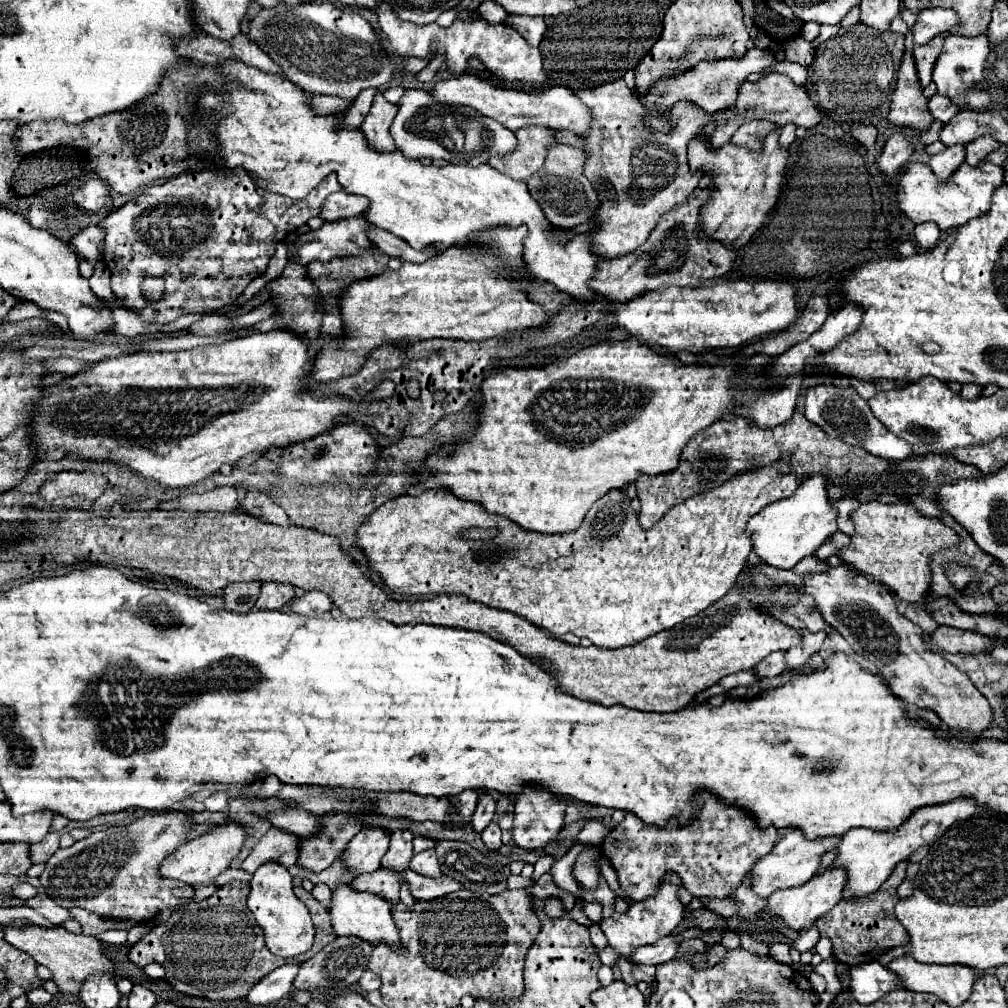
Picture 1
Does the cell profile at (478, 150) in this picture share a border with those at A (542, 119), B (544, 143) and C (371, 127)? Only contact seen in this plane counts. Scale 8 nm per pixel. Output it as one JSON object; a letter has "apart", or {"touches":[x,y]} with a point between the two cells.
{"A":{"touches":[472,107]},"B":{"touches":[507,153]},"C":{"touches":[391,125]}}

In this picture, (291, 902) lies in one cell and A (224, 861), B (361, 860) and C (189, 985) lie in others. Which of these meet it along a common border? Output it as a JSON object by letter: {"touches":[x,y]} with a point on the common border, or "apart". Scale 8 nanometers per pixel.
{"A":"apart","B":"apart","C":{"touches":[253,915]}}

